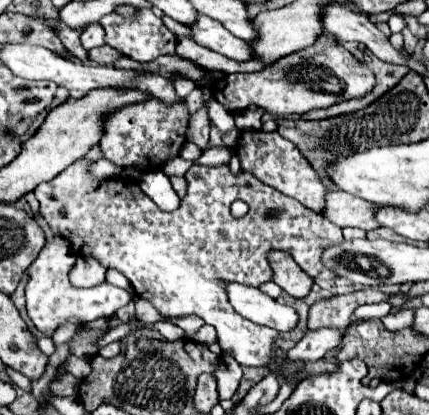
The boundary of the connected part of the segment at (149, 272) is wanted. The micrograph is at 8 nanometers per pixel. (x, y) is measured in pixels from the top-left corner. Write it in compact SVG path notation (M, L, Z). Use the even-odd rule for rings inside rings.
M78 159L62 173L58 173L52 181L40 183L34 193L40 201L40 213L54 231L54 235L68 241L70 249L78 257L92 257L106 269L116 269L126 275L134 293L146 301L150 301L158 313L166 319L180 319L188 315L198 315L204 323L216 327L218 343L224 351L232 353L232 357L240 365L248 367L266 367L272 343L278 335L276 329L256 325L242 315L238 315L228 303L226 291L222 289L222 281L238 281L242 285L254 285L272 281L272 267L268 263L270 251L286 251L294 257L294 261L314 279L332 279L334 273L322 265L322 249L330 243L342 241L342 229L334 223L326 221L322 215L306 209L296 199L280 193L278 189L264 185L256 177L248 173L240 173L238 177L230 173L228 165L206 167L194 163L186 171L188 193L182 199L180 207L172 213L162 213L156 203L144 195L138 183L126 183L122 179L96 179L90 171L94 165L92 159ZM242 199L250 205L248 215L236 219L230 213L230 203Z

